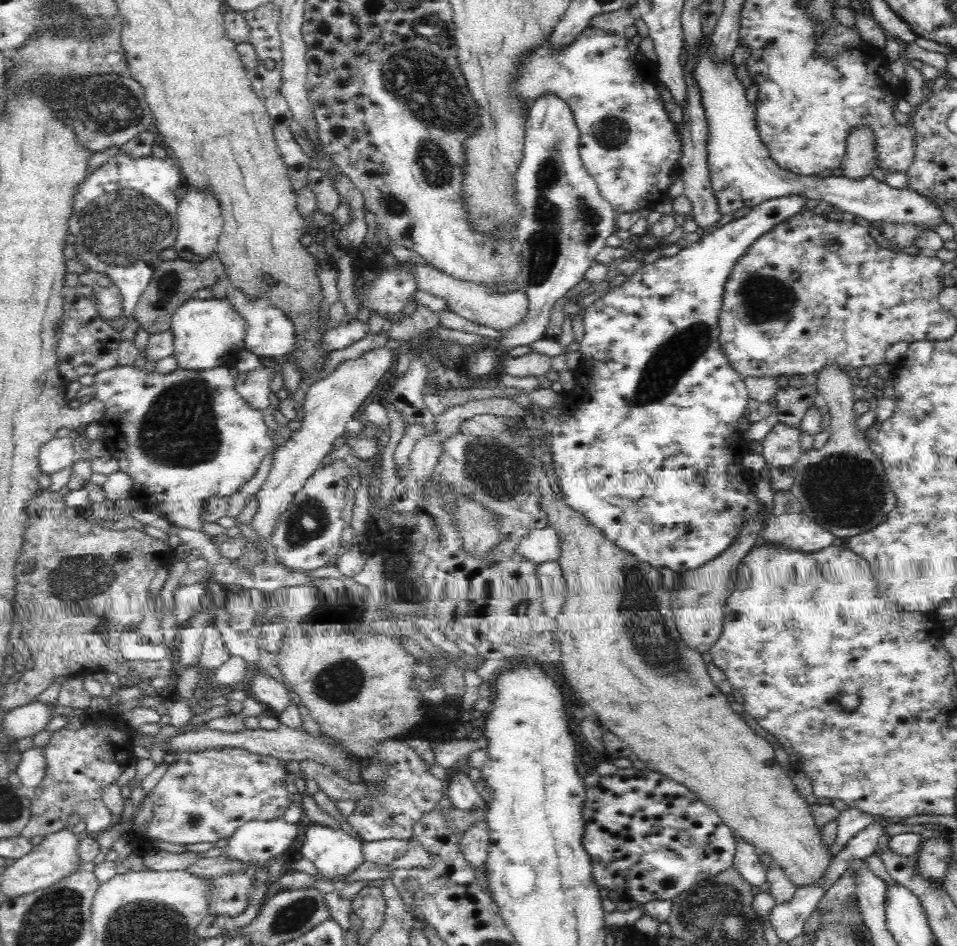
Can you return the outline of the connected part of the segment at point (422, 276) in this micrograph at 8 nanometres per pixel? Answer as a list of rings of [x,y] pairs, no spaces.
[[[413,261],[402,262],[402,264],[418,265],[416,285],[422,289],[422,292],[444,300],[444,308],[450,310],[450,312],[454,312],[454,314],[458,314],[458,316],[462,316],[462,318],[466,318],[466,320],[470,320],[470,322],[496,328],[496,330],[508,331],[517,322],[520,322],[527,313],[529,300],[522,289],[508,293],[498,293],[496,290],[491,291],[473,282],[455,280],[454,277],[435,270],[430,264]]]

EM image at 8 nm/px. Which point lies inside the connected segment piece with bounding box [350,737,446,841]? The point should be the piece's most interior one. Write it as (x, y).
(410, 791)

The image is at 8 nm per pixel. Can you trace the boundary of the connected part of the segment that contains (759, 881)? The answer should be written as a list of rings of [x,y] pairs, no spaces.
[[[736,838],[736,852],[733,869],[750,885],[766,888],[768,867],[762,866],[758,860],[759,853],[753,846]]]

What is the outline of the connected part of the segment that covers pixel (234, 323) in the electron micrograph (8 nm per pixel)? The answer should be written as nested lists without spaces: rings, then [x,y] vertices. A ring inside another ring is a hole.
[[[227,297],[188,299],[171,316],[170,332],[174,335],[174,356],[184,370],[205,371],[219,366],[231,366],[245,349],[247,324],[234,310]]]

